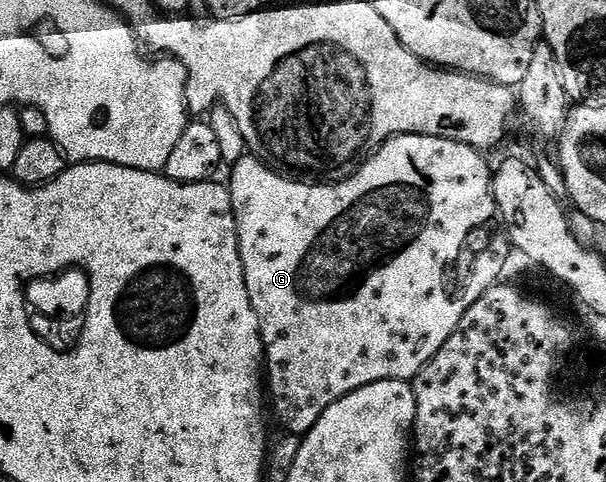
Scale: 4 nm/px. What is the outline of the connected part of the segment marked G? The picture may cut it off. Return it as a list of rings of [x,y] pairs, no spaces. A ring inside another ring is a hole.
[[[394,136],[391,140],[384,142],[384,144],[381,145],[381,147],[378,148],[377,151],[349,177],[349,179],[343,180],[339,184],[310,184],[307,182],[298,184],[298,182],[295,181],[298,179],[288,178],[286,175],[276,172],[275,169],[267,167],[266,164],[262,164],[250,154],[240,158],[240,160],[238,160],[238,162],[230,169],[231,180],[229,179],[229,191],[231,194],[231,205],[233,206],[233,214],[235,215],[235,221],[237,222],[239,253],[241,254],[241,262],[243,263],[243,269],[245,270],[245,286],[249,290],[249,298],[251,299],[250,311],[254,312],[255,317],[259,320],[259,333],[263,339],[263,350],[265,353],[265,384],[269,389],[269,404],[270,407],[271,404],[275,407],[275,416],[279,419],[280,426],[288,428],[296,438],[306,436],[307,431],[317,422],[317,418],[321,418],[321,414],[325,414],[325,410],[329,410],[329,406],[333,406],[333,402],[345,398],[353,390],[364,388],[373,382],[385,382],[386,380],[414,381],[416,374],[439,353],[441,346],[445,346],[445,342],[449,342],[451,335],[459,328],[459,323],[461,322],[465,308],[462,303],[459,305],[457,302],[459,300],[455,298],[463,298],[464,296],[467,296],[466,298],[474,298],[482,296],[486,289],[492,287],[492,285],[500,279],[499,271],[503,268],[503,255],[505,255],[506,252],[509,252],[509,241],[506,235],[501,231],[501,224],[497,219],[497,209],[495,207],[495,197],[493,195],[493,168],[490,168],[490,166],[487,165],[487,160],[483,156],[486,155],[484,155],[484,153],[478,148],[470,148],[461,142],[453,142],[452,140],[446,140],[445,138],[437,138],[436,136]],[[479,222],[481,222],[483,228],[489,230],[491,250],[487,250],[487,252],[477,260],[477,264],[473,266],[473,270],[467,272],[467,282],[461,282],[459,286],[451,286],[450,296],[444,289],[443,263],[454,257],[455,253],[459,251],[459,246],[462,244],[463,237],[466,236],[467,230],[475,227],[475,224],[479,224]]]

